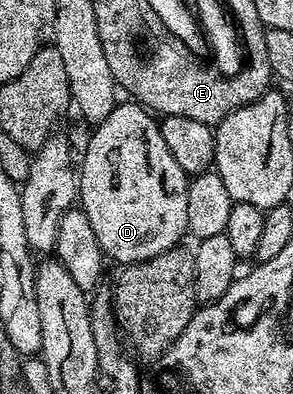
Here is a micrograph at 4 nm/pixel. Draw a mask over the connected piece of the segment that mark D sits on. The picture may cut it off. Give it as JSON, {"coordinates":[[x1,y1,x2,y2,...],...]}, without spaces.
{"coordinates":[[134,100,120,101,109,116,99,122,91,131,91,139,83,150,83,166,77,170,77,202,93,224,93,236,108,259,118,264,147,262,166,250,174,250,187,234,189,220,189,196,187,184,189,175,173,160,173,152,161,136,156,115]]}

